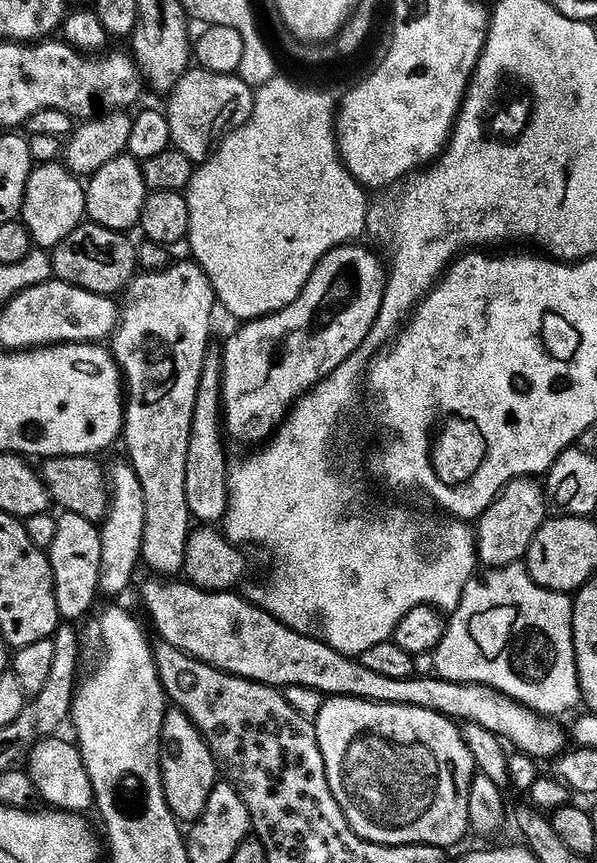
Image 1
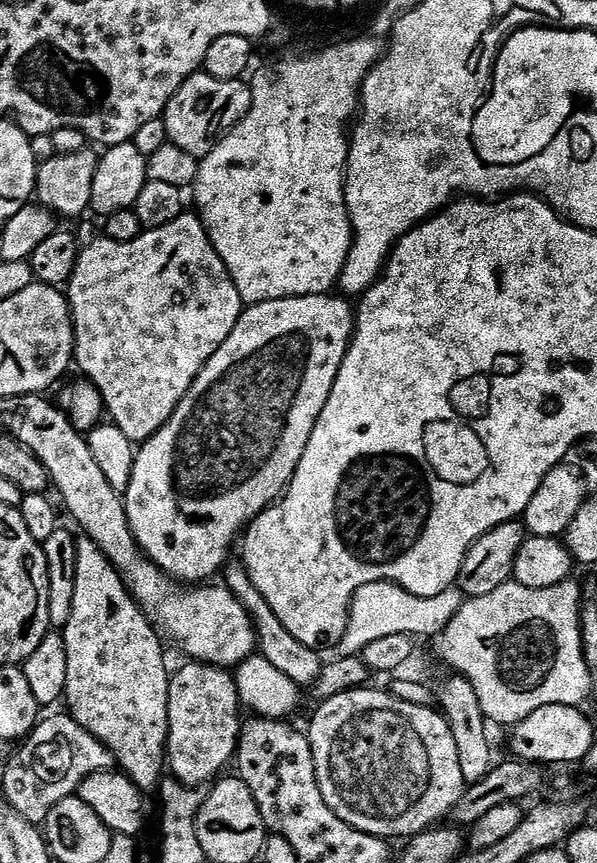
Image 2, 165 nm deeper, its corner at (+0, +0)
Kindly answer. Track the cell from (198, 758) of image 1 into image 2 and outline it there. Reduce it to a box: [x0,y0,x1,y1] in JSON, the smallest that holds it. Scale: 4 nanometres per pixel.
[166,662,240,790]

